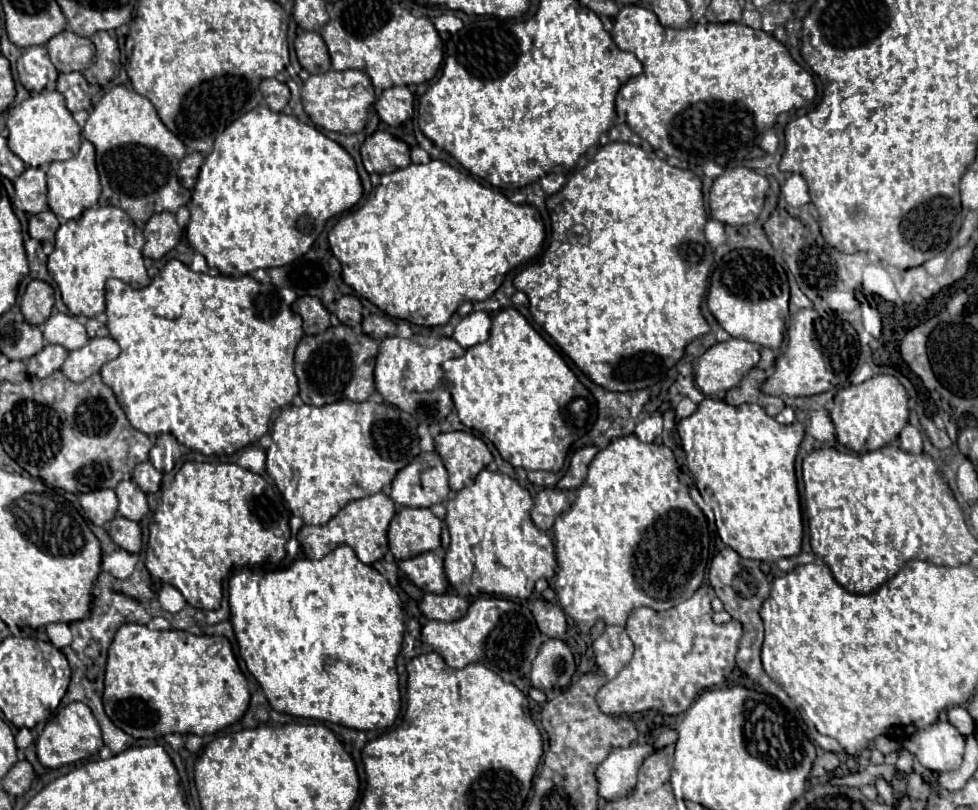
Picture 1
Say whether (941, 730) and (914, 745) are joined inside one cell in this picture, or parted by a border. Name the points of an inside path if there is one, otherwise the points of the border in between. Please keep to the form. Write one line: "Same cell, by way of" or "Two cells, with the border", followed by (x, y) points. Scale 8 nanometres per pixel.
Same cell, by way of (928, 739)

